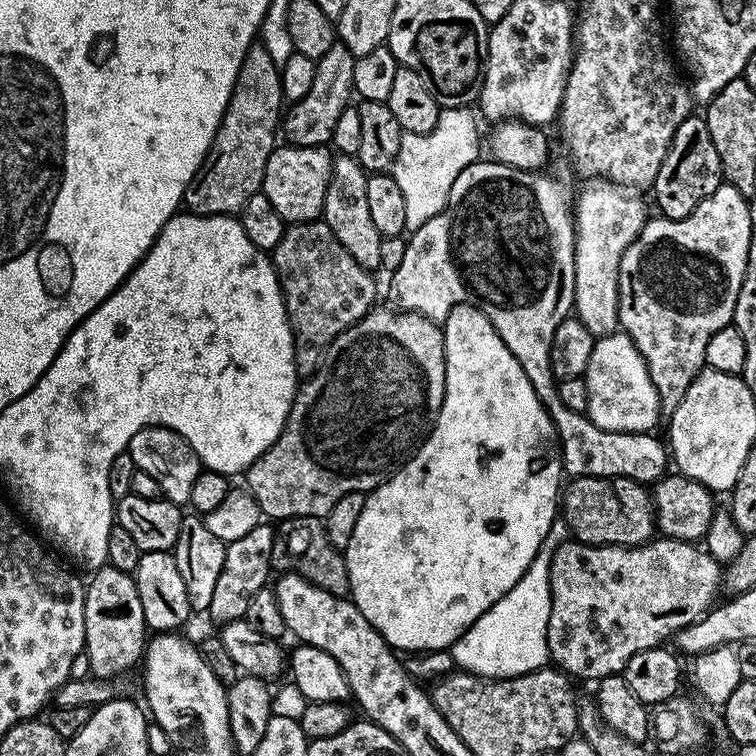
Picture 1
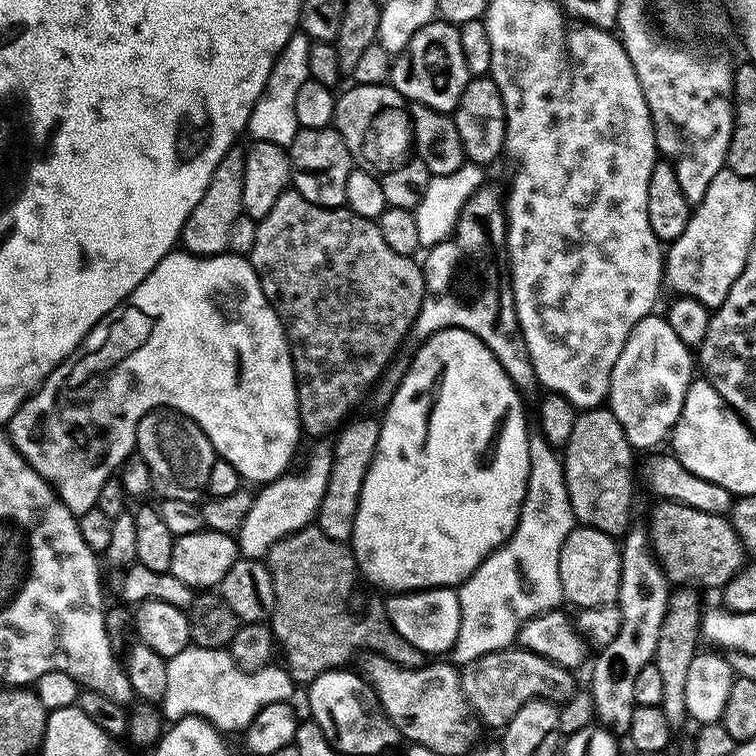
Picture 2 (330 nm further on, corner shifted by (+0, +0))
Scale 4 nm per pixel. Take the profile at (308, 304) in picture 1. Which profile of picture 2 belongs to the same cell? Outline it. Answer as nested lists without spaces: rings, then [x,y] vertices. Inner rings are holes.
[[[295,190],[284,192],[274,202],[270,214],[262,218],[256,225],[254,234],[254,250],[251,257],[252,268],[258,274],[262,290],[266,298],[272,304],[272,309],[278,314],[278,318],[284,323],[284,335],[288,338],[288,349],[292,355],[292,369],[296,375],[296,397],[298,398],[298,414],[305,425],[308,424],[336,424],[340,426],[353,415],[352,407],[371,393],[380,383],[385,372],[397,359],[396,351],[400,343],[409,339],[412,331],[412,323],[418,318],[420,307],[424,301],[424,269],[411,256],[403,256],[390,250],[382,239],[382,230],[375,220],[367,220],[358,214],[351,212],[347,206],[343,208],[323,208],[314,202],[306,202],[302,194]]]

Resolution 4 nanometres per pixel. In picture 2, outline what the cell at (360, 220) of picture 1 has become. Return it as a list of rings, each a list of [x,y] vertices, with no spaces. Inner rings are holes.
[[[335,127],[327,128],[300,128],[292,143],[287,145],[286,151],[292,163],[291,187],[306,202],[314,202],[323,208],[343,208],[346,205],[346,178],[350,178],[354,167],[354,161],[342,134],[336,131]]]

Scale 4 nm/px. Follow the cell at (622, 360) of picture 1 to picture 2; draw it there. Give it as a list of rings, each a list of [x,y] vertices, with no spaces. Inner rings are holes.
[[[649,314],[636,323],[610,374],[607,407],[622,422],[622,430],[626,430],[626,438],[636,450],[652,448],[669,439],[680,417],[686,390],[694,379],[693,353],[670,330],[667,319],[656,315]]]

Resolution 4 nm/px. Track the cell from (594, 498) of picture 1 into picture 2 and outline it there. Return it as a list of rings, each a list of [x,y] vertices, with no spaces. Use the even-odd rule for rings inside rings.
[[[660,500],[657,505],[657,508],[649,514],[646,527],[652,543],[652,552],[664,567],[664,573],[673,585],[692,586],[697,583],[695,580],[700,580],[701,589],[720,590],[739,574],[746,563],[744,543],[738,538],[731,519],[727,515],[706,514],[706,510],[694,510],[694,506],[686,506],[673,500]]]

